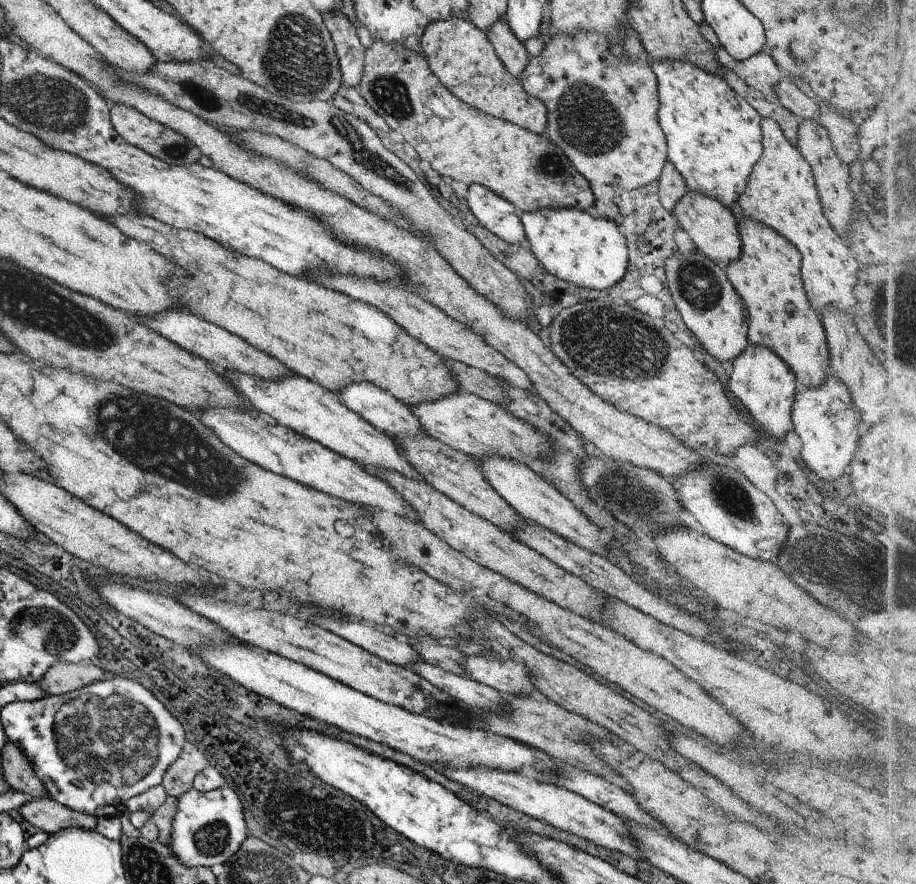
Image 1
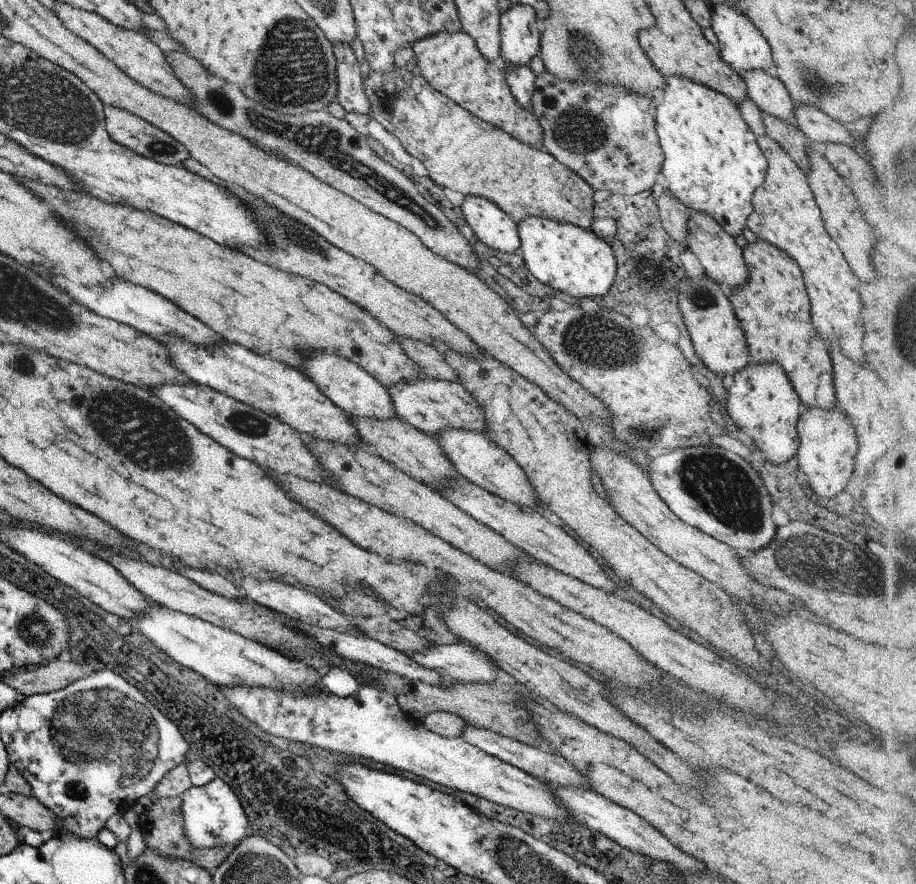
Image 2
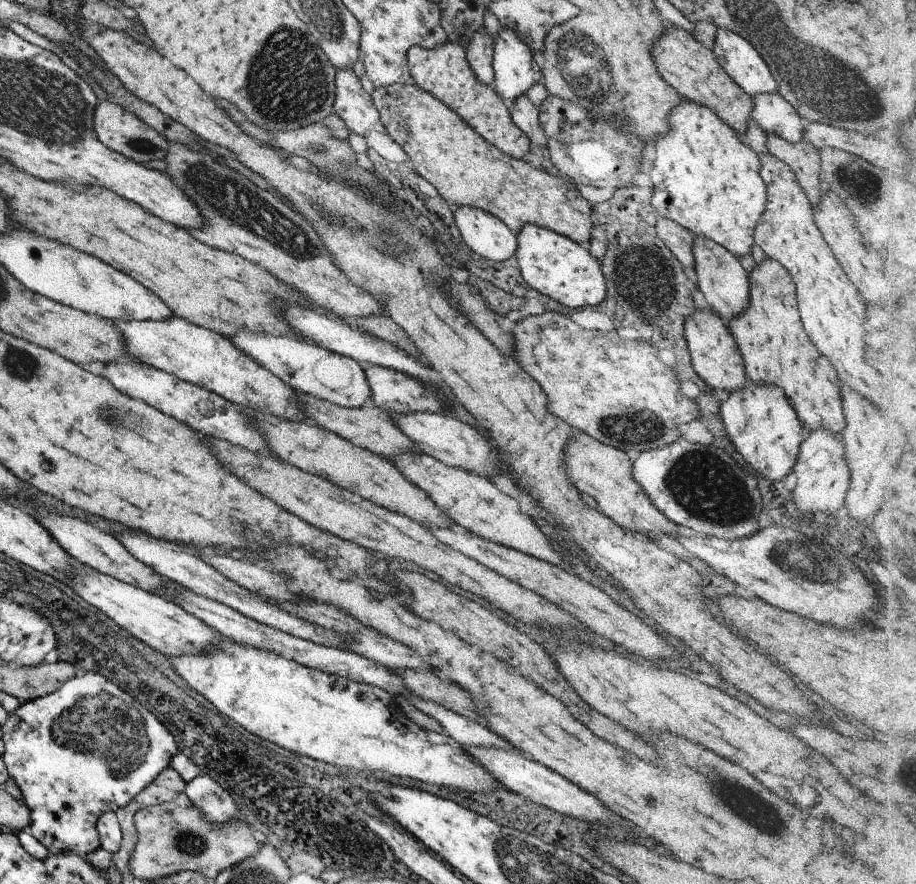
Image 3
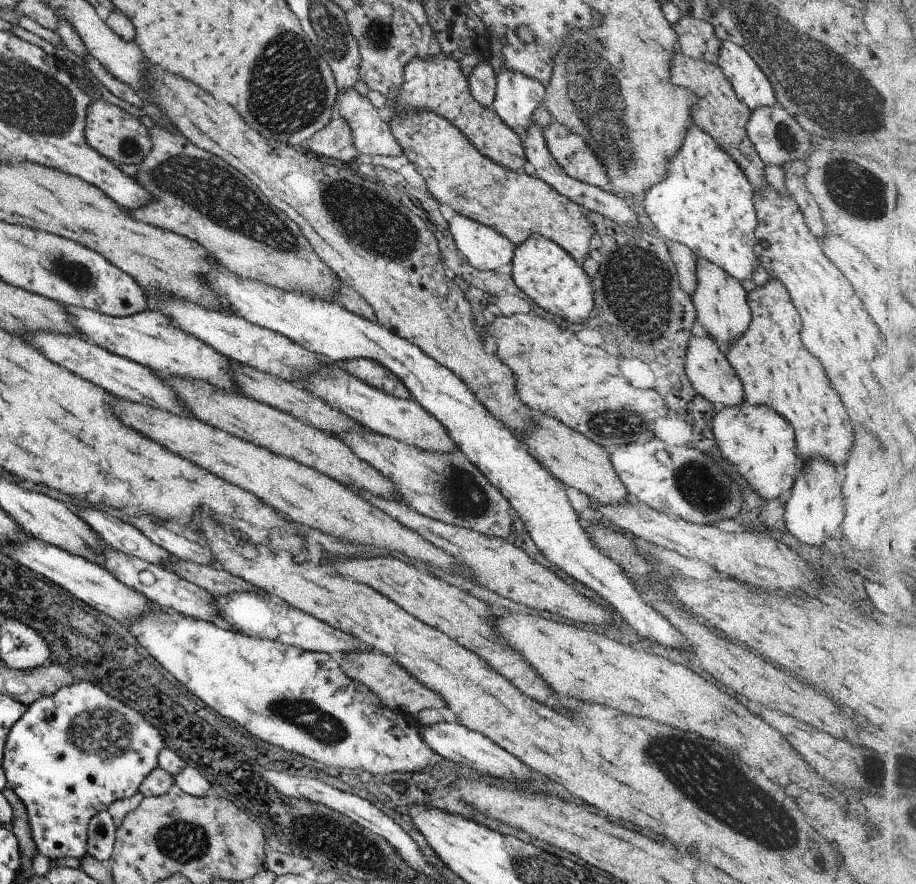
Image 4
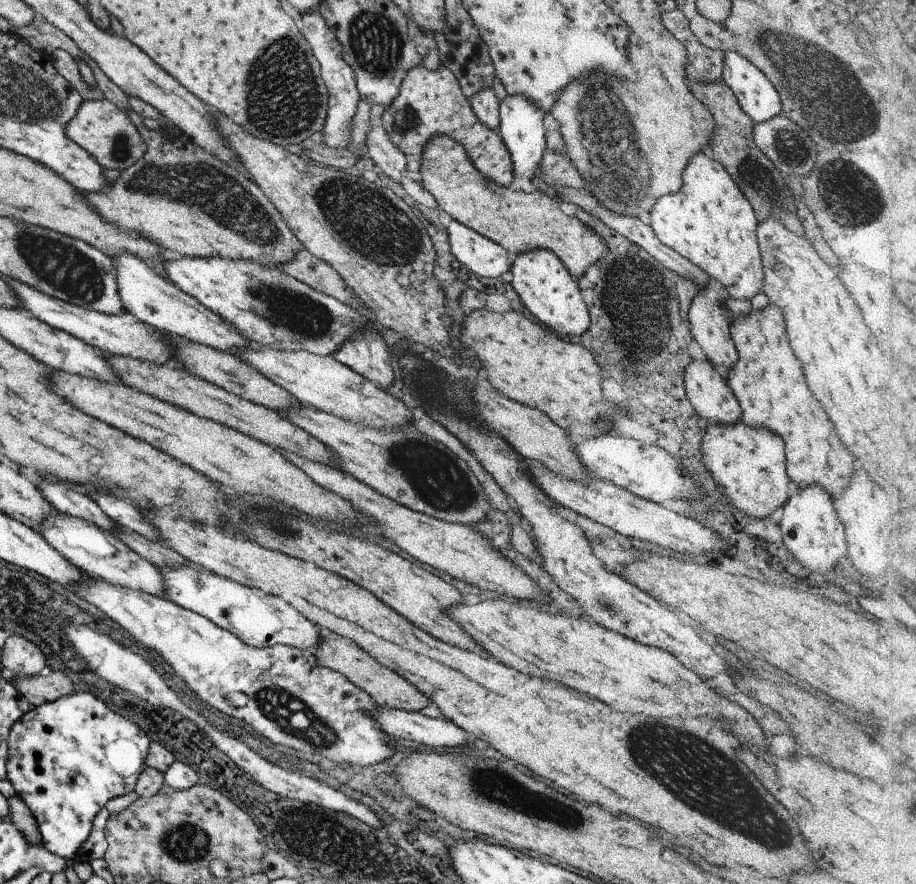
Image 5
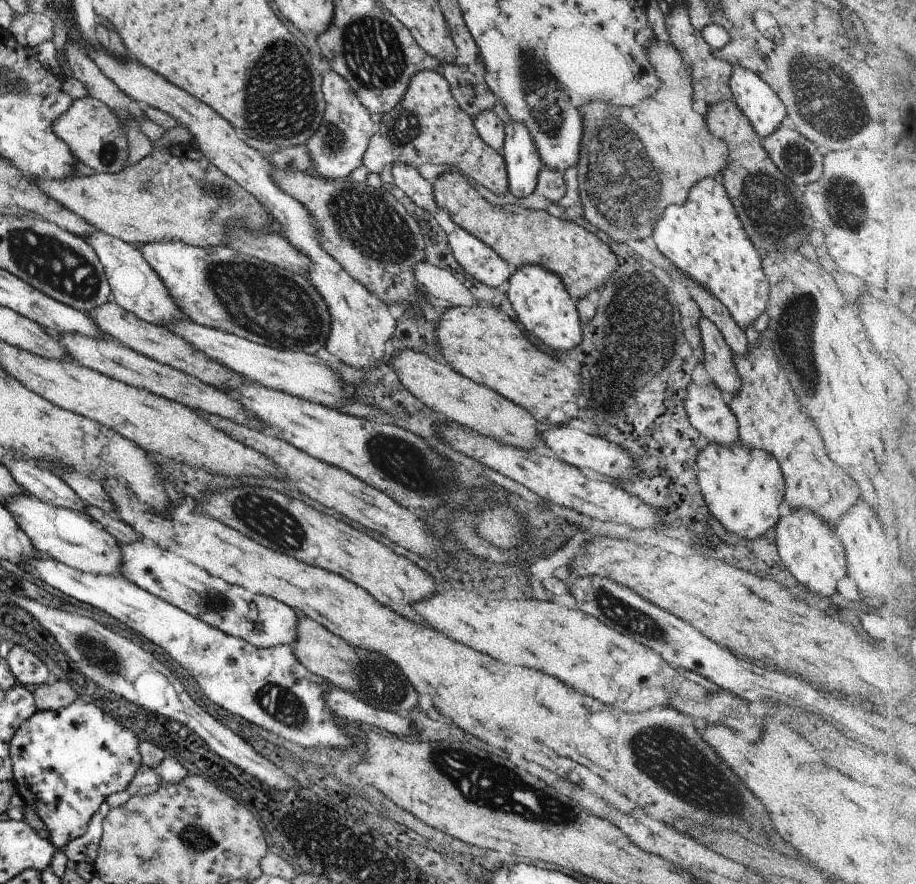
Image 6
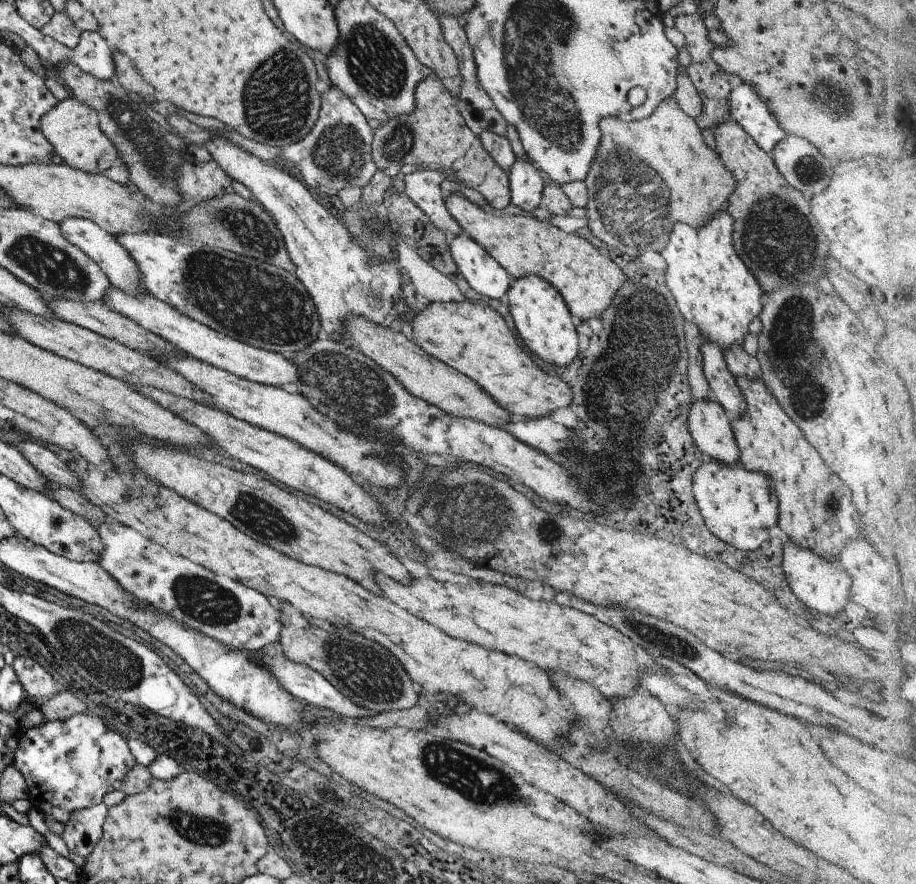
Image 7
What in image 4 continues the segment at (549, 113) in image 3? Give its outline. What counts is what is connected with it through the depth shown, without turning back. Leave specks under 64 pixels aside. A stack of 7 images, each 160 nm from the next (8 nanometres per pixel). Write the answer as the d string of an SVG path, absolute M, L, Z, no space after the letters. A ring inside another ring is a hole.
M551 118L542 135L547 150L567 176L596 187L608 182L602 162L578 134Z

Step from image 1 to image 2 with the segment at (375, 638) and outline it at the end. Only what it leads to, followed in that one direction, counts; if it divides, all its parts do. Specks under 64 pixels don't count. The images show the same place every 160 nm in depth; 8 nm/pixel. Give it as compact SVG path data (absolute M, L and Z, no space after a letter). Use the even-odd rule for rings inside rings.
M243 576L239 582L240 590L243 595L249 600L255 602L257 605L262 605L275 613L287 616L292 620L299 620L317 628L325 628L335 630L335 632L347 632L347 634L358 634L355 624L351 620L347 620L343 613L333 610L331 606L317 598L315 594L303 590L303 588L291 588L287 584L281 582L259 582L251 576Z

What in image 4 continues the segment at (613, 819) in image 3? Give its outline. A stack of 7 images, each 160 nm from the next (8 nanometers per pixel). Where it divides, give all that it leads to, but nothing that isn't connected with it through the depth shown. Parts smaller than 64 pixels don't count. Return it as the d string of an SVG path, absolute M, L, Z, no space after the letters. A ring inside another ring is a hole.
M441 721L426 727L418 726L421 738L431 750L434 750L441 759L461 764L465 768L471 768L475 772L483 772L489 774L493 778L501 778L501 780L533 780L533 772L527 768L522 762L519 762L509 752L505 752L503 747L497 746L492 740L483 736L480 732L469 730L463 725L456 723L445 723Z

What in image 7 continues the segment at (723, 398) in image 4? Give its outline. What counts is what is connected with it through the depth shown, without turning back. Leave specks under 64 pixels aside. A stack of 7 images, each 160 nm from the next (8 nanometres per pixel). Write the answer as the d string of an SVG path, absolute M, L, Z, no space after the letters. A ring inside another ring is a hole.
M710 396L692 402L687 418L687 430L705 459L715 459L723 464L739 461L739 449L729 416Z

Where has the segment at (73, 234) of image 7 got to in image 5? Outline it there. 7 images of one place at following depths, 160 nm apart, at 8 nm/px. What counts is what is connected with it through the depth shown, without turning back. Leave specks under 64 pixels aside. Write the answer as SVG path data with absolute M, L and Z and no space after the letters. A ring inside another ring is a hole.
M123 253L113 259L113 264L116 268L116 285L123 310L132 314L138 321L175 338L210 346L233 355L246 347L255 346L255 342L248 341L237 329L228 326L221 317L206 309L200 302L196 302L192 296L178 289L171 281L155 274L137 256Z

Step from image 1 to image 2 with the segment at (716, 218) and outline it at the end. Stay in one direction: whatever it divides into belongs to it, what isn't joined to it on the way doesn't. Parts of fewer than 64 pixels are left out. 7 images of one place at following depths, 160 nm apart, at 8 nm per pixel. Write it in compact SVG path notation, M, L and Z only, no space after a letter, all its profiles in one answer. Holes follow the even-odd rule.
M689 212L686 226L686 248L697 258L703 267L705 276L721 288L725 297L731 295L735 288L741 288L747 280L747 270L743 262L742 250L737 247L734 238L725 234L725 230L721 230L721 226L717 226L717 222L713 222L713 218L709 218L707 214L701 214L701 212Z

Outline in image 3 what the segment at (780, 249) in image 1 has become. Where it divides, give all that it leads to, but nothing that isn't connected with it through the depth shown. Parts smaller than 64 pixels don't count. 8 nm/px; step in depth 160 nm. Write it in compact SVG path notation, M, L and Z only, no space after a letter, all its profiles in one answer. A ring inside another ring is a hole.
M765 258L748 276L747 307L727 321L727 328L739 350L750 383L775 384L789 400L799 422L809 428L823 426L829 432L843 428L837 374L803 332L797 309L795 286L785 268Z

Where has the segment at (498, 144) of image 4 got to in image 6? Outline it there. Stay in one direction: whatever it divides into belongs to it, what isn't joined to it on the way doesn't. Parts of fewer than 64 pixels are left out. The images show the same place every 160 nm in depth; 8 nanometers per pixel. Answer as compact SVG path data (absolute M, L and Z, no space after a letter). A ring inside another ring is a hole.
M439 70L416 72L401 100L388 113L383 113L375 134L369 137L362 156L362 164L368 172L378 174L385 164L393 162L407 163L415 168L425 162L449 164L493 194L502 195L508 190L504 158L479 138L472 118L459 108Z

